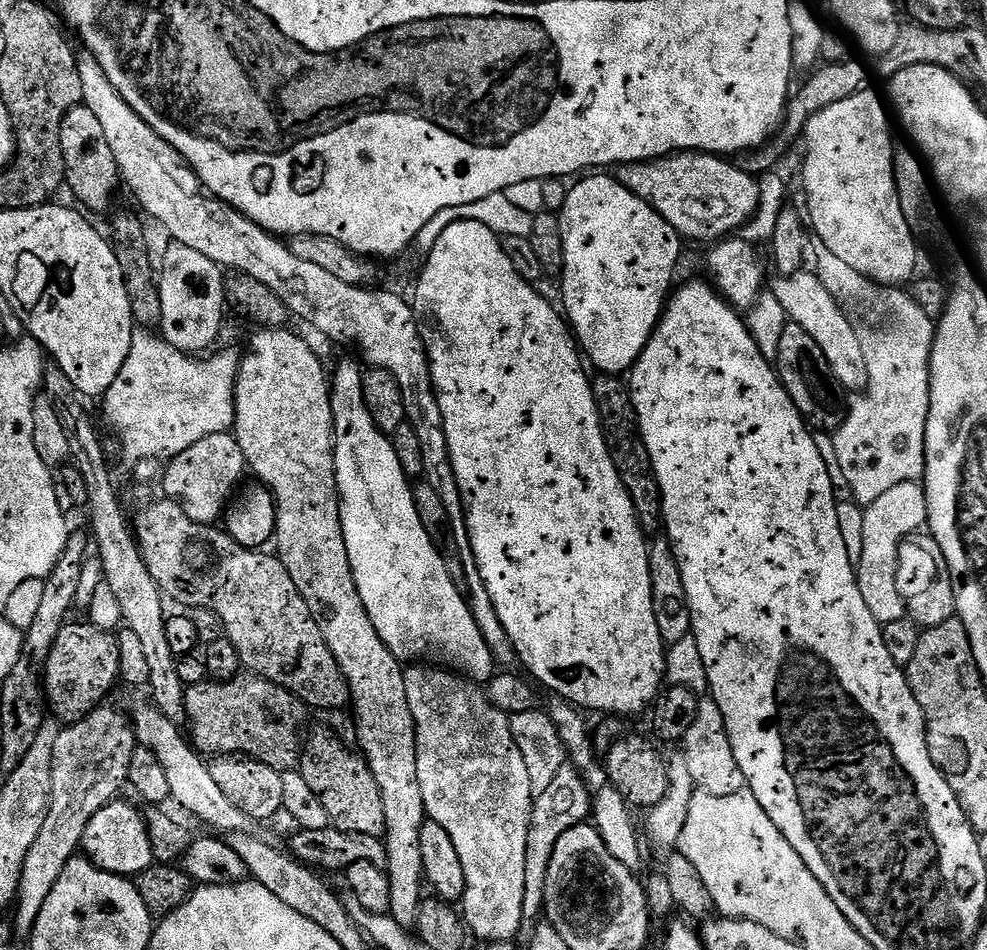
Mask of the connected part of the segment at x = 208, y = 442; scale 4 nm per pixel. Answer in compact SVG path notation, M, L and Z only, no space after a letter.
M228 432L210 434L194 442L190 450L171 457L167 464L168 469L164 472L163 495L181 504L188 516L199 524L215 525L216 519L219 516L221 519L225 515L237 491L236 483L246 476L242 446L238 446L235 435Z

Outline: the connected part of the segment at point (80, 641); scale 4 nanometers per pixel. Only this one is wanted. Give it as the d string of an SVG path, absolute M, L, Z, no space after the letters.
M91 622L65 623L50 650L42 675L43 695L47 707L61 721L61 725L77 724L105 703L112 687L120 680L120 655L116 636L111 631L99 629Z

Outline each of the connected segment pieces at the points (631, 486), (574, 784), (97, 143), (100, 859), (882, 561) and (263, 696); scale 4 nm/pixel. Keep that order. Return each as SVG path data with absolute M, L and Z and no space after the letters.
M600 374L592 380L594 402L598 406L600 425L610 450L610 458L618 470L618 478L622 478L622 486L626 486L626 494L630 494L630 502L634 502L634 510L641 528L652 534L662 524L660 511L660 487L656 475L652 473L652 459L646 450L646 442L640 433L640 423L634 410L632 394L623 379L607 374Z
M566 762L543 794L533 799L526 838L526 898L522 898L525 925L535 925L541 919L546 894L546 870L550 870L550 858L554 858L558 838L562 838L566 830L574 830L574 826L585 823L591 817L592 798L593 793L589 792L588 784L579 770Z
M83 106L71 108L62 118L60 145L64 159L66 188L76 195L75 203L89 213L104 211L107 213L108 203L111 202L116 187L121 187L122 177L118 170L118 162L114 162L114 154L102 134L102 126L90 109Z
M124 798L111 800L106 806L102 806L102 810L98 810L98 814L94 814L94 818L90 818L90 822L86 822L86 834L82 834L80 848L94 866L110 874L129 878L139 876L142 870L146 870L154 862L144 812L127 804Z
M914 480L902 482L902 486L894 486L892 489L886 490L886 494L882 494L882 498L878 498L873 504L867 505L863 512L864 521L860 524L860 556L858 552L858 559L854 564L856 585L858 590L862 590L862 602L866 602L870 614L874 614L876 621L883 626L890 622L905 619L906 616L904 599L898 594L898 586L896 585L898 550L900 549L900 543L906 537L917 535L928 523L928 503L926 502L924 485Z
M239 674L231 680L187 685L184 702L188 715L186 728L197 752L212 758L233 754L251 756L281 774L299 765L300 723L305 709L285 688L260 676Z

